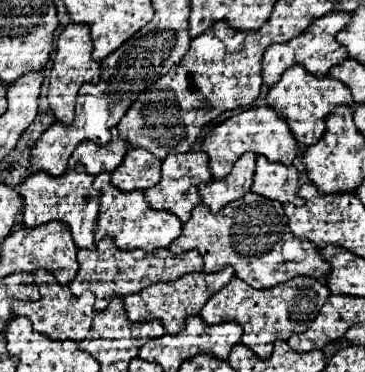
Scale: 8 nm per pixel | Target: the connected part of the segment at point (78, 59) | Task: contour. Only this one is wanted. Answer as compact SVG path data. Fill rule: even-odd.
M69 23L61 31L61 35L57 37L57 53L55 53L55 59L53 59L47 97L49 97L51 111L55 113L55 119L61 121L63 125L69 125L73 121L75 97L77 97L79 87L87 81L91 81L91 83L99 81L99 63L91 59L91 51L93 51L93 43L91 43L91 35L89 35L87 25Z

